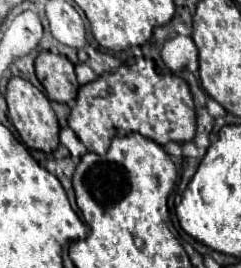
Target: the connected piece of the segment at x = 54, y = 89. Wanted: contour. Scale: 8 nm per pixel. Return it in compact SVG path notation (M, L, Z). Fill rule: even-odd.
M39 51L35 59L35 73L51 101L73 105L79 91L79 83L73 71L73 63L65 55Z

